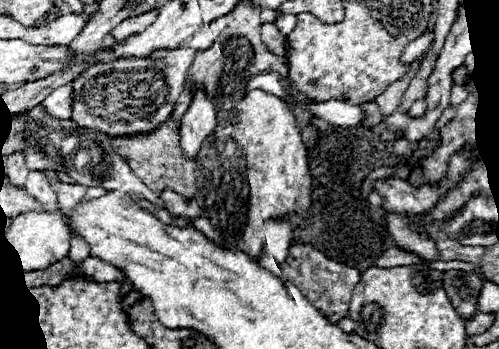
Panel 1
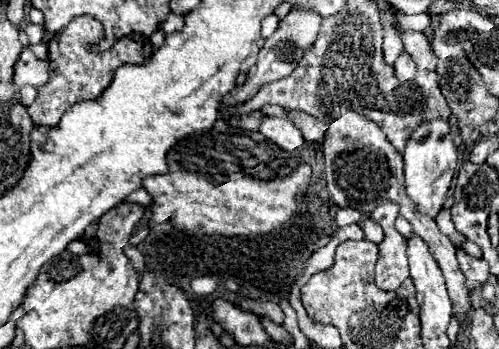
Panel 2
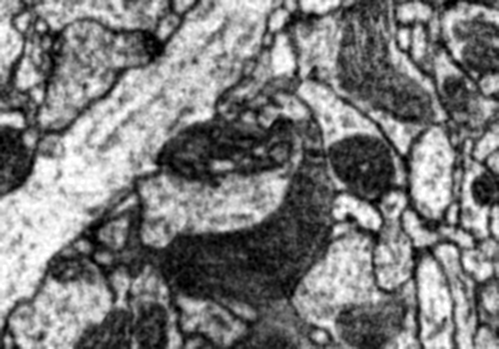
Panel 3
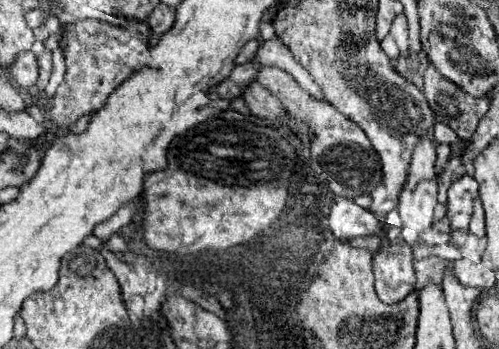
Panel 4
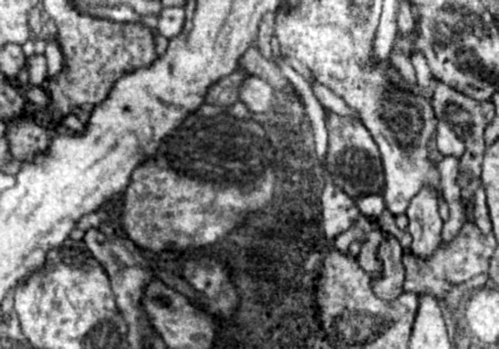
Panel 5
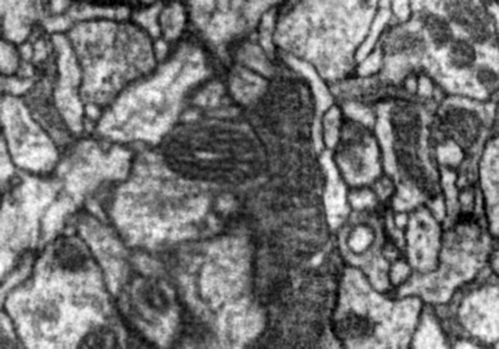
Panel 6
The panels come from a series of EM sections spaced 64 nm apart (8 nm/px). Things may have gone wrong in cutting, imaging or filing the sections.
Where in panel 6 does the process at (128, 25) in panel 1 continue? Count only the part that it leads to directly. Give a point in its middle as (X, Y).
(401, 7)

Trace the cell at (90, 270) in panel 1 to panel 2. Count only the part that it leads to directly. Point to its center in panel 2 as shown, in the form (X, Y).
(175, 21)

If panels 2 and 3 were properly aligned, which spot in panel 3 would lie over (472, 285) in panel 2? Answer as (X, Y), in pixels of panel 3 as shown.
(477, 288)

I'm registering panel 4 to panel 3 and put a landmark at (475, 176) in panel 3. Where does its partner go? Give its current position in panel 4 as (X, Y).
(462, 179)

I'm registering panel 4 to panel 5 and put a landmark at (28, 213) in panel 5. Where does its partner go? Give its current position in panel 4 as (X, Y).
(38, 221)

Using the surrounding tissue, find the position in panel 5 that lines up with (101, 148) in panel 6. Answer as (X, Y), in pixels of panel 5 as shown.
(101, 149)

